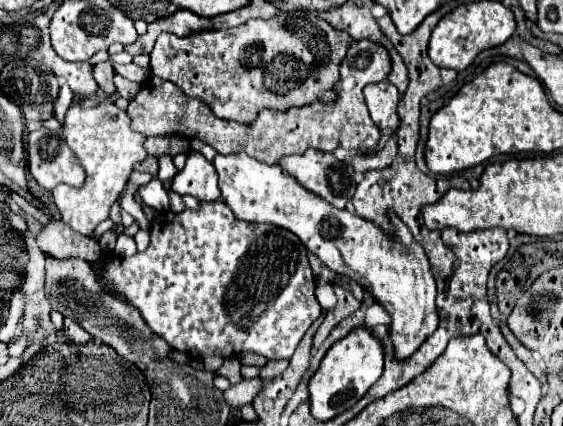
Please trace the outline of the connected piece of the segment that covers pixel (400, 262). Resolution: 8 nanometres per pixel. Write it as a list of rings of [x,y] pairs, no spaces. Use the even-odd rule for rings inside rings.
[[[245,153],[215,155],[213,165],[219,175],[221,197],[233,209],[237,219],[249,221],[249,223],[273,223],[273,225],[293,231],[297,237],[301,237],[305,247],[311,253],[315,253],[331,271],[353,279],[367,293],[371,293],[379,305],[385,307],[385,311],[391,315],[389,335],[391,335],[393,353],[395,353],[397,361],[409,359],[425,343],[425,339],[431,333],[435,333],[437,323],[439,323],[437,309],[435,309],[437,291],[435,291],[433,273],[429,271],[429,259],[427,259],[425,251],[421,249],[421,245],[413,239],[413,235],[409,235],[409,229],[405,227],[405,223],[391,209],[387,211],[387,217],[389,217],[389,225],[393,231],[385,231],[375,221],[363,219],[355,213],[349,213],[347,209],[337,209],[331,203],[327,203],[325,199],[321,199],[319,195],[313,195],[311,191],[301,187],[297,181],[293,181],[293,177],[287,177],[279,165],[261,163]]]

